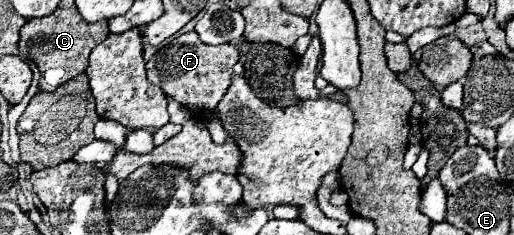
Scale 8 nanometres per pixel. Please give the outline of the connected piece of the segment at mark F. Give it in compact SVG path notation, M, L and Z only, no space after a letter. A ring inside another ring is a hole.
M193 30L169 40L147 62L147 80L159 84L169 98L187 106L191 112L197 110L213 112L231 84L233 66L237 62L239 62L239 50L233 44L219 44L219 46L203 44L197 32Z

